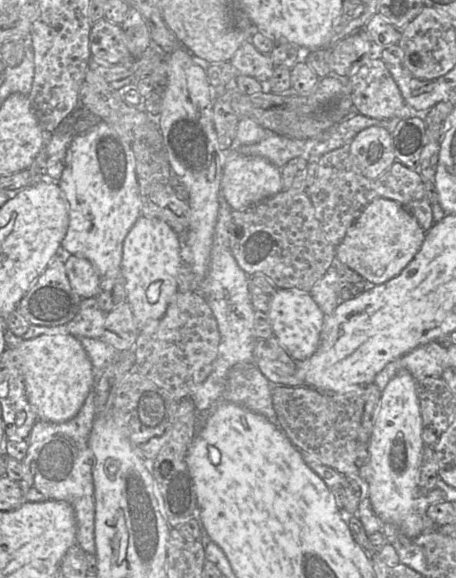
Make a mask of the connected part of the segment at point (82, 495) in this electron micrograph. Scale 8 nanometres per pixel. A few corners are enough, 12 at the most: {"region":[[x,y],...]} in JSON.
{"region":[[93,388],[72,419],[38,419],[19,481],[25,501],[75,513],[95,555]]}

